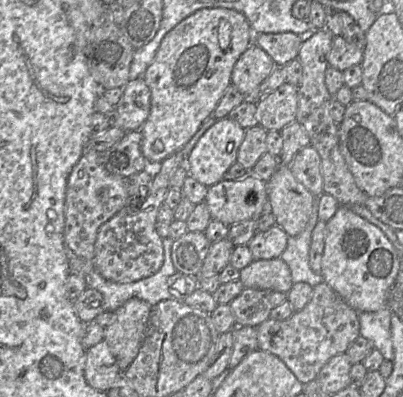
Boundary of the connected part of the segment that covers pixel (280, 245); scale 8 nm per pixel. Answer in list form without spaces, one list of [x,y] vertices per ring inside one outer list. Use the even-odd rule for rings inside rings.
[[[275,224],[266,231],[256,232],[248,247],[254,260],[278,258],[287,247],[288,237],[288,234]]]

